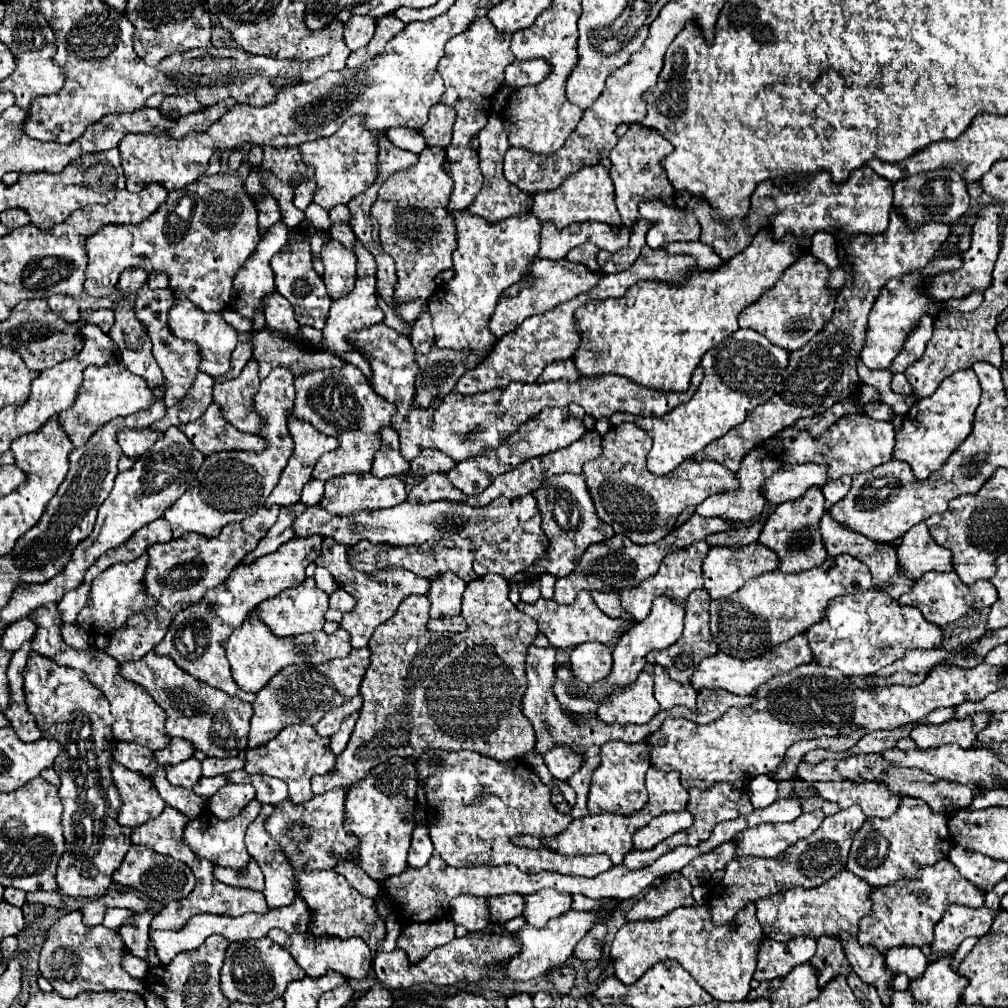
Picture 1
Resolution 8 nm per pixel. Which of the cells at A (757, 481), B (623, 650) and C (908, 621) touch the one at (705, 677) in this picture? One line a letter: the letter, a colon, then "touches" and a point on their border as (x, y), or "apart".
A: apart
B: apart
C: touches (809, 646)

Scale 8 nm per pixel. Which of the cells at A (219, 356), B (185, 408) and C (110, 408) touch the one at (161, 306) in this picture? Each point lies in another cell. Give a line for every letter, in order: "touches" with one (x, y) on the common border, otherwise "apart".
A: touches (178, 336)
B: touches (187, 392)
C: touches (166, 386)

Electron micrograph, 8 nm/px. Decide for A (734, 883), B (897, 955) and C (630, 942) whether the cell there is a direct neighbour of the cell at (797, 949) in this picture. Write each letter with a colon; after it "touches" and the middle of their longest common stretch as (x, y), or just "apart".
A: apart
B: apart
C: touches (756, 957)

